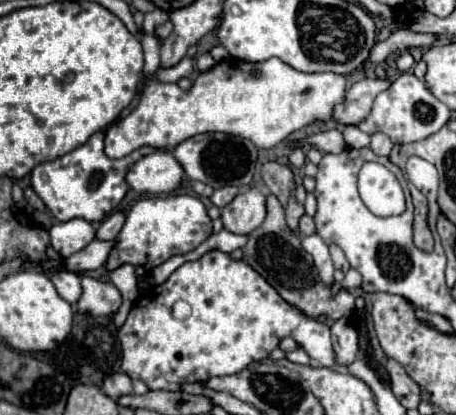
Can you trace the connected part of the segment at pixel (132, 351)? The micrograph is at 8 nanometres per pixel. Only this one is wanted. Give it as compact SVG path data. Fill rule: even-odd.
M222 251L206 253L202 259L178 267L168 277L168 281L146 293L146 309L142 307L142 301L138 301L134 309L130 309L126 323L118 331L118 339L122 343L124 373L132 381L142 379L150 389L166 389L166 391L178 391L180 383L196 383L206 381L208 377L239 373L250 363L266 359L268 353L278 347L282 337L294 337L296 343L302 345L302 349L314 361L318 361L324 367L334 367L330 329L324 323L304 317L294 305L282 301L276 289L270 287L262 275L254 273L250 265L246 265L244 261L232 261ZM180 299L192 307L192 315L184 321L178 321L172 315L172 305Z

